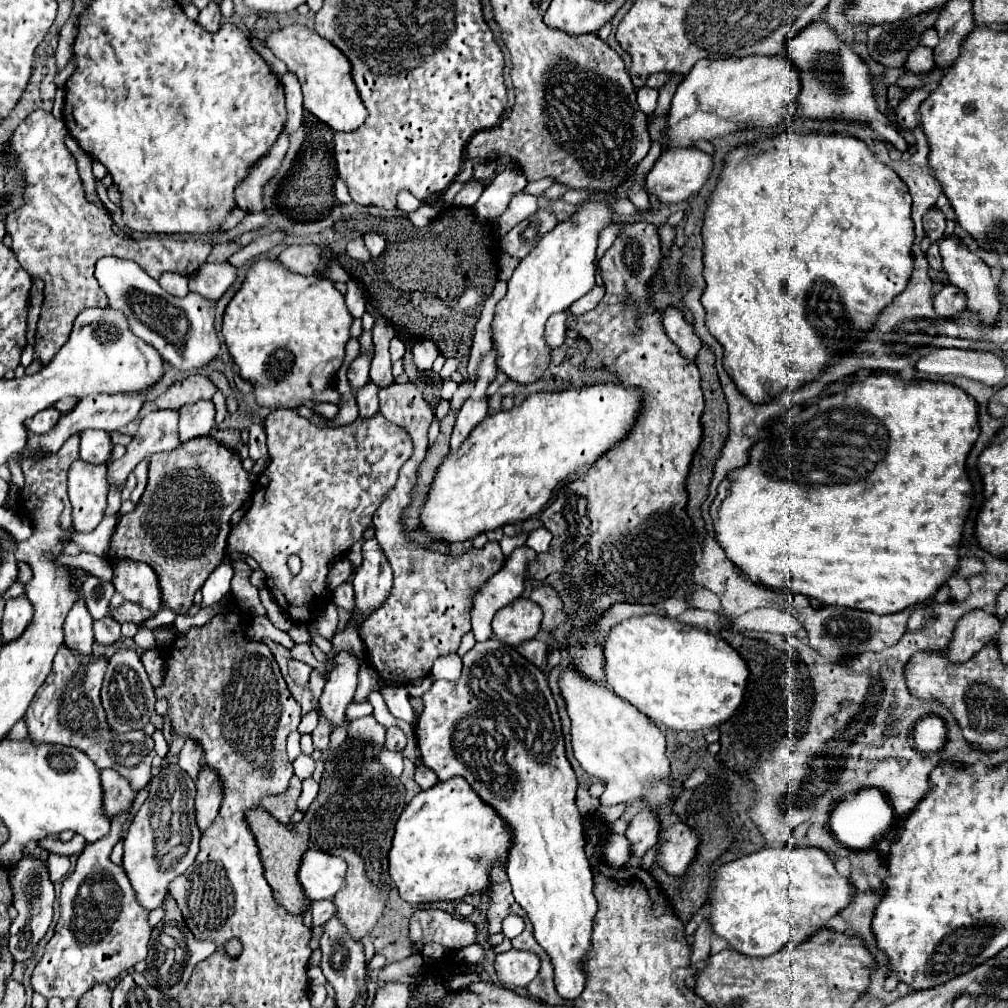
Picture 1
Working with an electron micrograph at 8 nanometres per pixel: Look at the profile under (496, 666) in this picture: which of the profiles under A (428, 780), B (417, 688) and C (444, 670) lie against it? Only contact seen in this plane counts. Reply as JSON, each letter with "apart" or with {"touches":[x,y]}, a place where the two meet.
{"A":{"touches":[431,770]},"B":{"touches":[428,690]},"C":{"touches":[452,680]}}

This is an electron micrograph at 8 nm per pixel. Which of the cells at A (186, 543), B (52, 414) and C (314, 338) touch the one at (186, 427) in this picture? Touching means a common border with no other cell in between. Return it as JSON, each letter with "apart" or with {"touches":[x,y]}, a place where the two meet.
{"A":{"touches":[194,438]},"B":"apart","C":"apart"}

